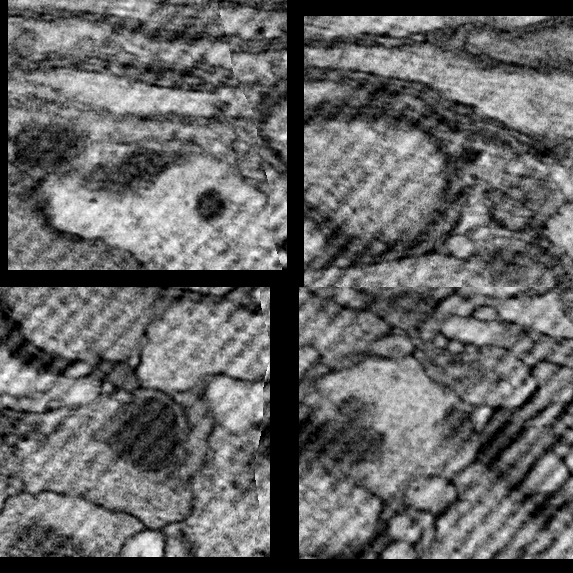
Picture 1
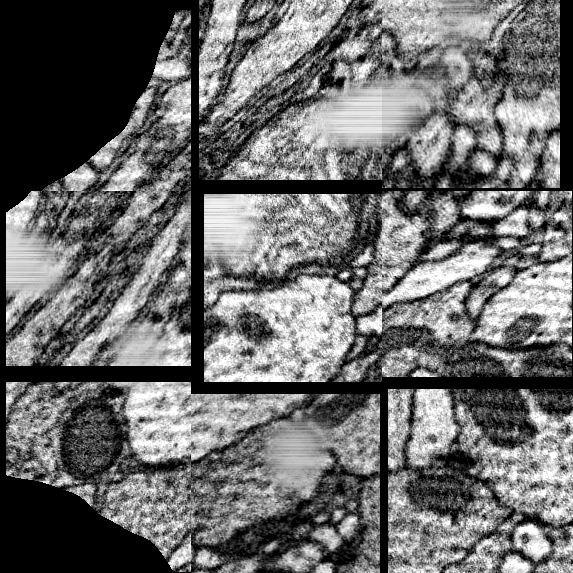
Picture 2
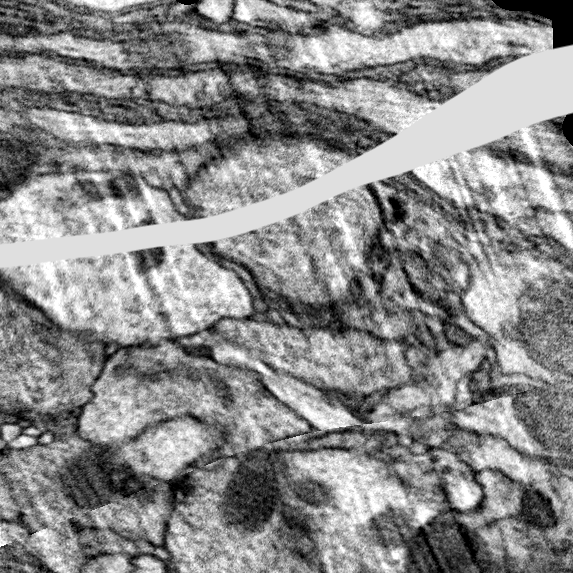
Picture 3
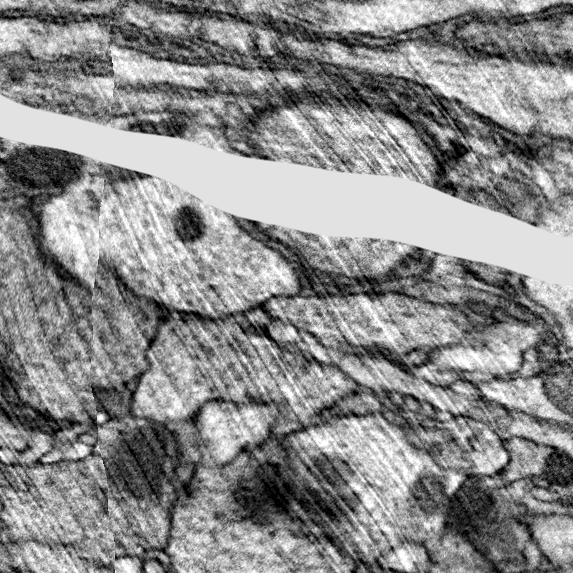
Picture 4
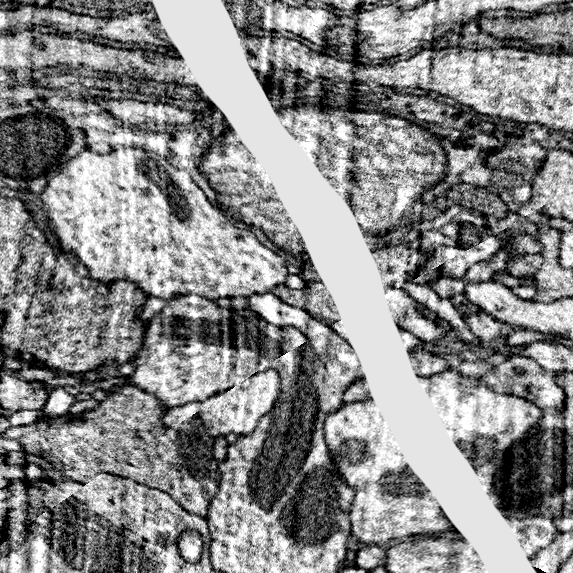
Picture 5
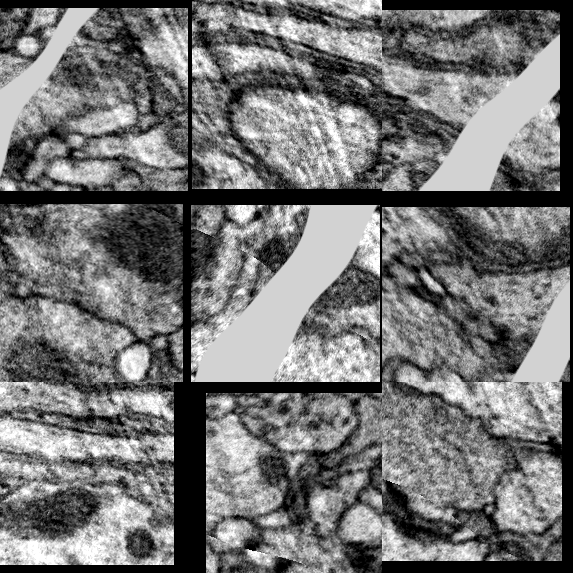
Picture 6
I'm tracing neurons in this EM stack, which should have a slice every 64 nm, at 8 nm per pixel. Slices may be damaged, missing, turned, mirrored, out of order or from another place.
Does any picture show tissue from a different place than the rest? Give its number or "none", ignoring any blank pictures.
none

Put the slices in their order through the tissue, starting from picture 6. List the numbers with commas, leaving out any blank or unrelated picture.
6, 1, 4, 3, 2, 5

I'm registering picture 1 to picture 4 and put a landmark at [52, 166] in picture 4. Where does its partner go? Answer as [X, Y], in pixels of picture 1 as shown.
[58, 141]

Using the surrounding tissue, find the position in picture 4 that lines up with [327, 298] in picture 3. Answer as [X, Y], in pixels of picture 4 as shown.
[369, 272]

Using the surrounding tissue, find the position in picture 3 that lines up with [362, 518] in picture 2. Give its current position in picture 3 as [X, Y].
[39, 445]

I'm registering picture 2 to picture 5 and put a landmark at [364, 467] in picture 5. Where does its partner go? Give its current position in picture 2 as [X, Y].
[548, 321]

